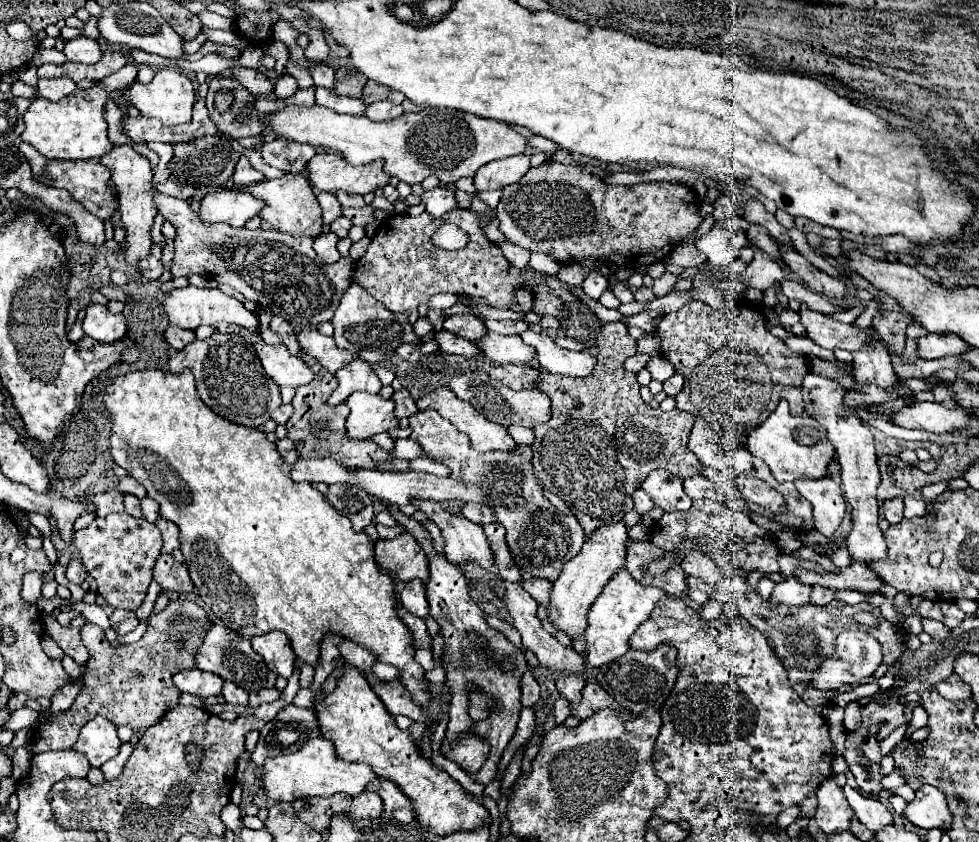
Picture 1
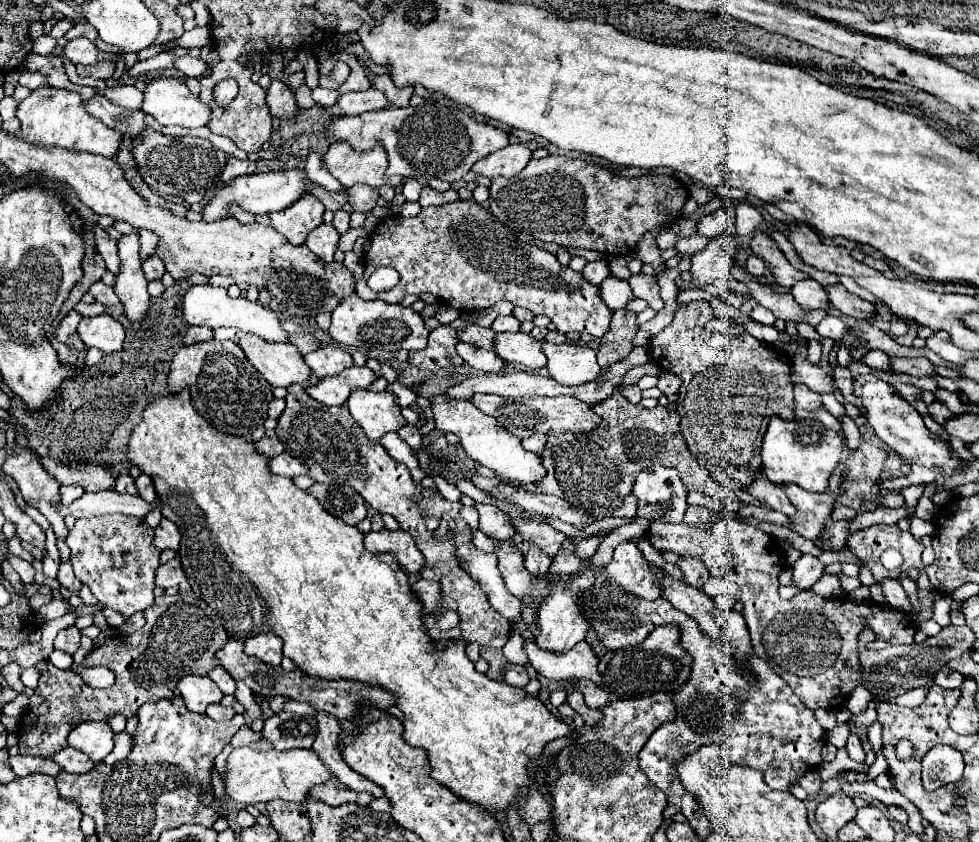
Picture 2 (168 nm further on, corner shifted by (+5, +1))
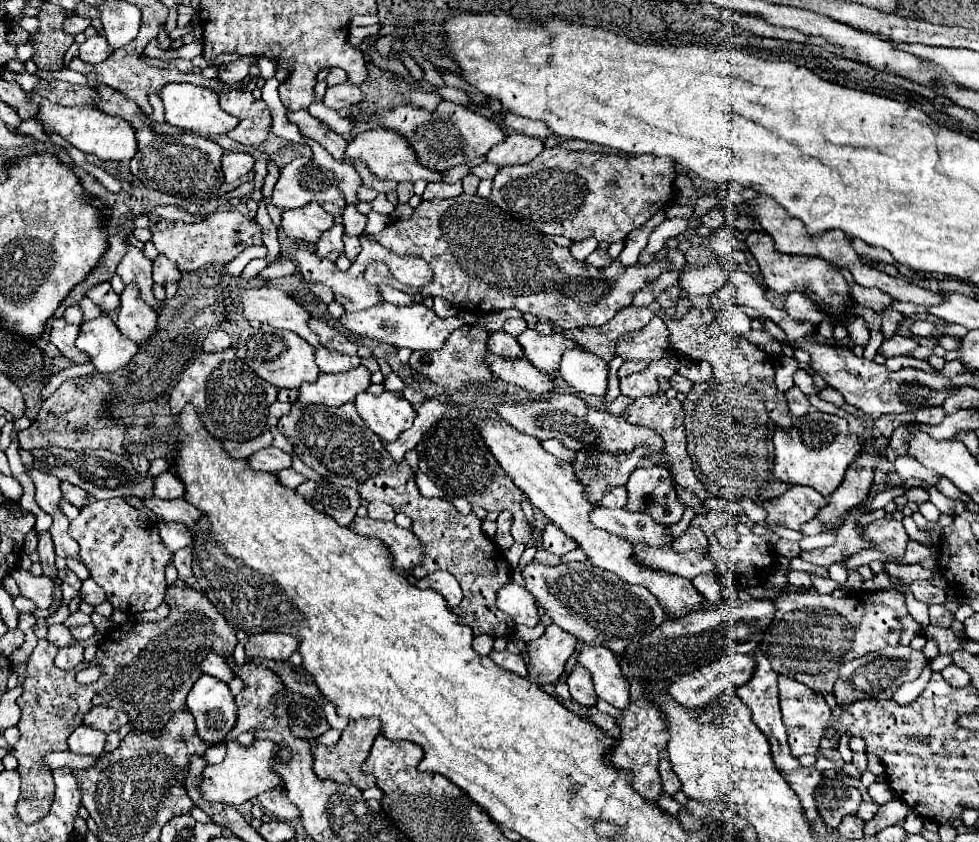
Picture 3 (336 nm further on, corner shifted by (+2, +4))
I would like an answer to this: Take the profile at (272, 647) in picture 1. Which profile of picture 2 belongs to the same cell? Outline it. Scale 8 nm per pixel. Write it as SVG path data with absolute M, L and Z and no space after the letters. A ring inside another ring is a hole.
M261 633L245 641L245 653L255 655L257 659L261 659L271 667L281 665L283 659L281 647L283 647L283 639L279 639L275 633Z

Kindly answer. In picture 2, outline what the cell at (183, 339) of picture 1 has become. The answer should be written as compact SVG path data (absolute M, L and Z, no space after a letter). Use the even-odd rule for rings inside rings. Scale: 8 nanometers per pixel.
M189 327L187 333L183 335L183 343L185 345L193 345L193 343L201 343L213 337L213 331L209 327Z

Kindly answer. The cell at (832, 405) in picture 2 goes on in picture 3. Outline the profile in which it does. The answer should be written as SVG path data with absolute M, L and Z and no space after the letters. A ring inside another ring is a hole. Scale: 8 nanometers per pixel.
M802 368L794 374L794 384L796 384L804 394L820 394L820 392L814 388L812 376L810 376L810 374L802 374Z

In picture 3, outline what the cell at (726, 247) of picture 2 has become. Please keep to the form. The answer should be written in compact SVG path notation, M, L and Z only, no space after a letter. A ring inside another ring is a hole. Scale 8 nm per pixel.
M706 264L700 268L688 270L688 274L680 274L678 286L690 296L694 296L694 294L712 296L728 282L728 276L730 276L730 272L724 270L722 266Z

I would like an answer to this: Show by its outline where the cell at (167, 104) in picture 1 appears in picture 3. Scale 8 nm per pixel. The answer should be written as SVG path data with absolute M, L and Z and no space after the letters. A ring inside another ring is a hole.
M166 84L166 88L162 88L160 92L160 98L166 108L166 122L182 130L190 130L198 136L220 136L230 132L238 124L238 118L226 114L218 104L218 94L208 88L194 84Z

